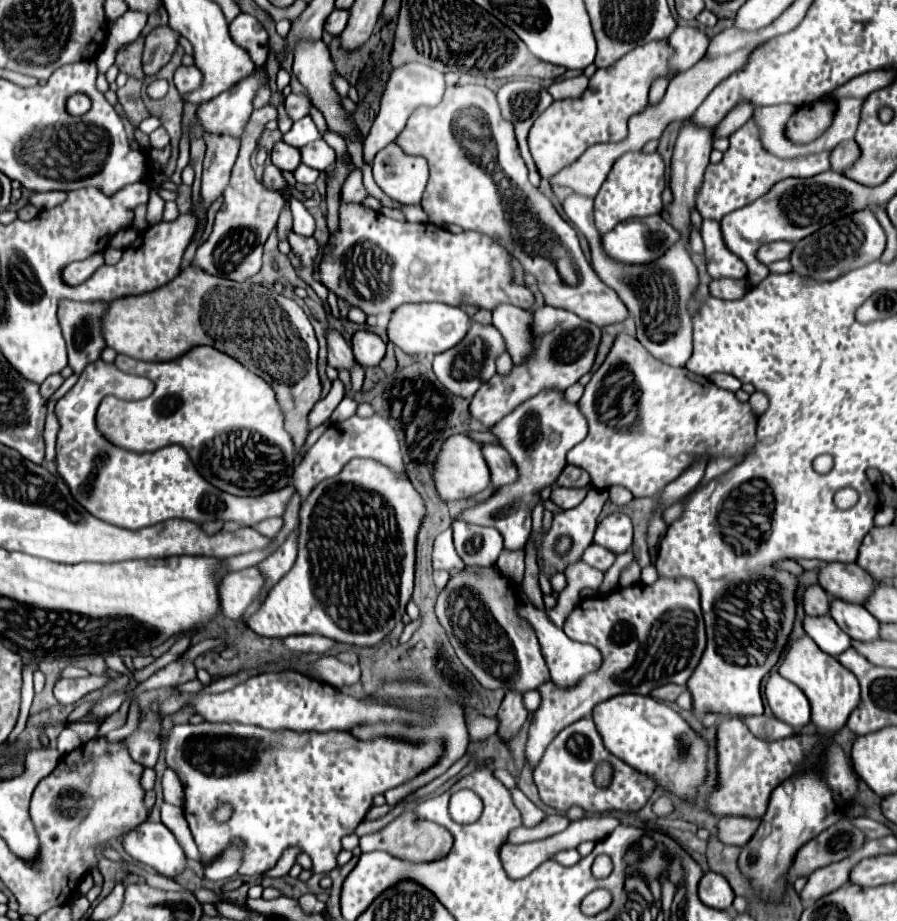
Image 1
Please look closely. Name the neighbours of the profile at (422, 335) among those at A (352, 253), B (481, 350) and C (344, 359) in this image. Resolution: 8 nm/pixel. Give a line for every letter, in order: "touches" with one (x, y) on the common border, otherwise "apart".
A: touches (427, 301)
B: touches (460, 341)
C: apart

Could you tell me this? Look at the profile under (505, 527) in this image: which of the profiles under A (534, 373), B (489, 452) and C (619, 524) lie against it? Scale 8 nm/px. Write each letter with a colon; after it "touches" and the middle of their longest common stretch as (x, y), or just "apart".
A: touches (525, 400)
B: touches (513, 463)
C: apart

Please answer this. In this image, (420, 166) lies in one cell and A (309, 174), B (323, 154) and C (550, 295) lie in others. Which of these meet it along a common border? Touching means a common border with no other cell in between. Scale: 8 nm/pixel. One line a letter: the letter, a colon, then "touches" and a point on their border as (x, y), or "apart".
A: apart
B: apart
C: touches (422, 158)

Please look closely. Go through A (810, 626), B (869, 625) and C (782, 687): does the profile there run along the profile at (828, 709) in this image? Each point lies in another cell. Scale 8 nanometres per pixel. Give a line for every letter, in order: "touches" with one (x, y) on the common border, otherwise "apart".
A: touches (819, 647)
B: apart
C: touches (799, 689)

